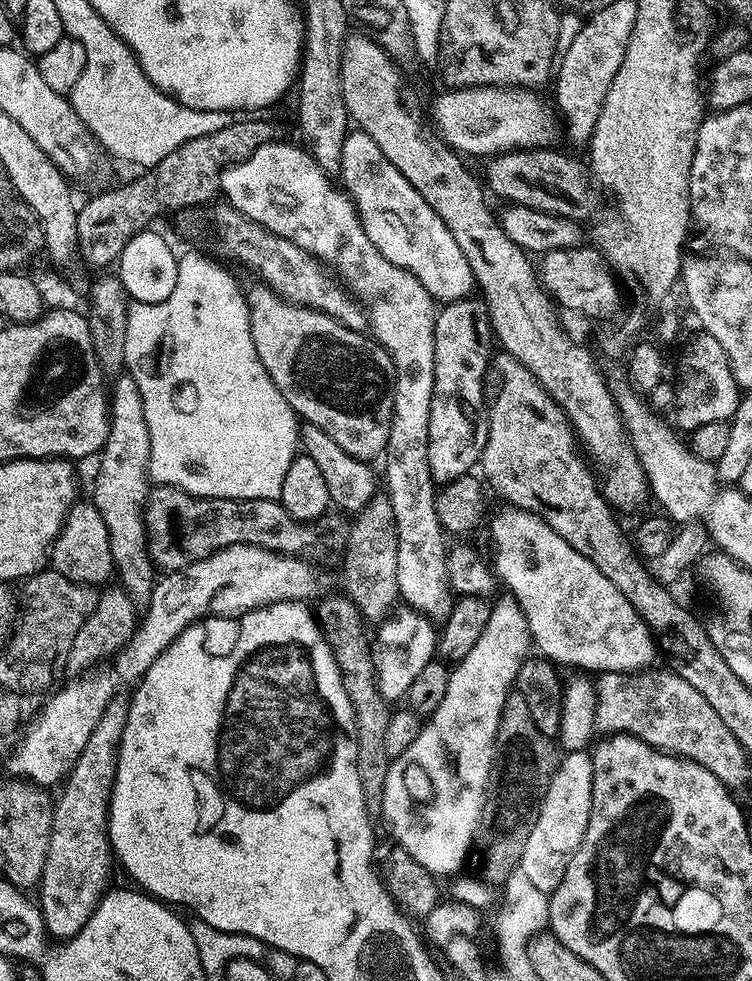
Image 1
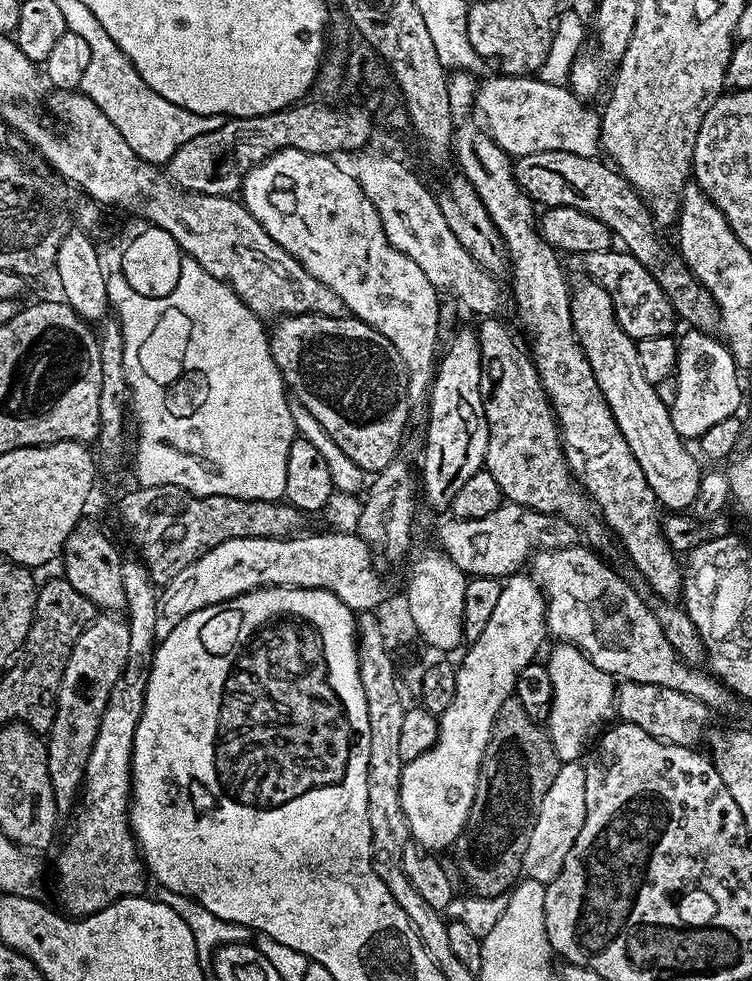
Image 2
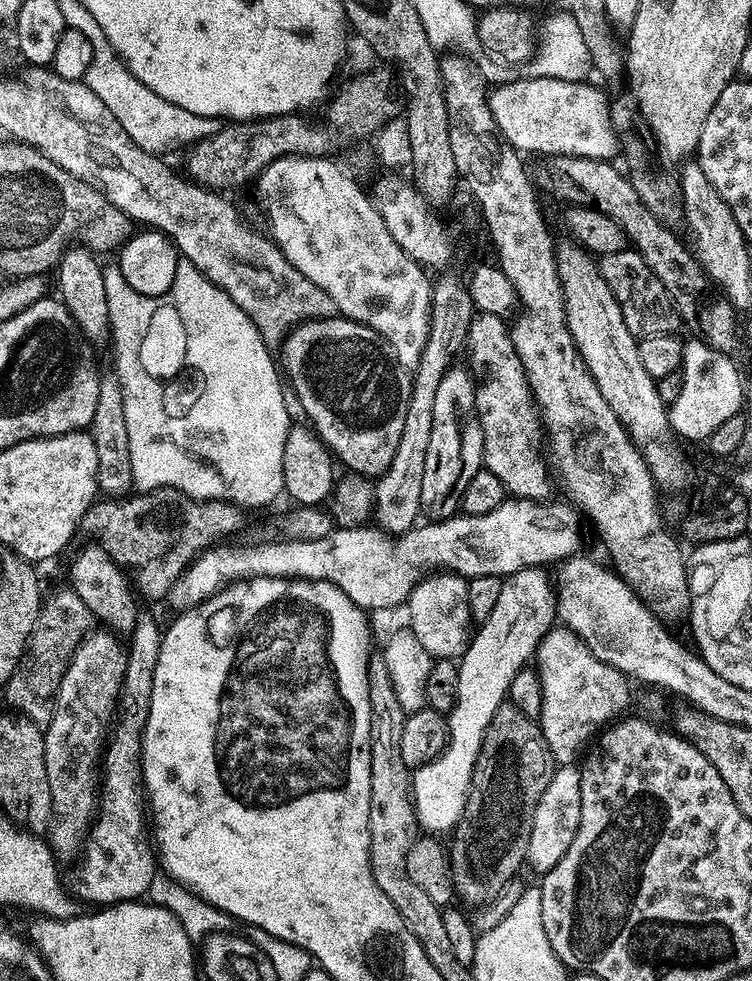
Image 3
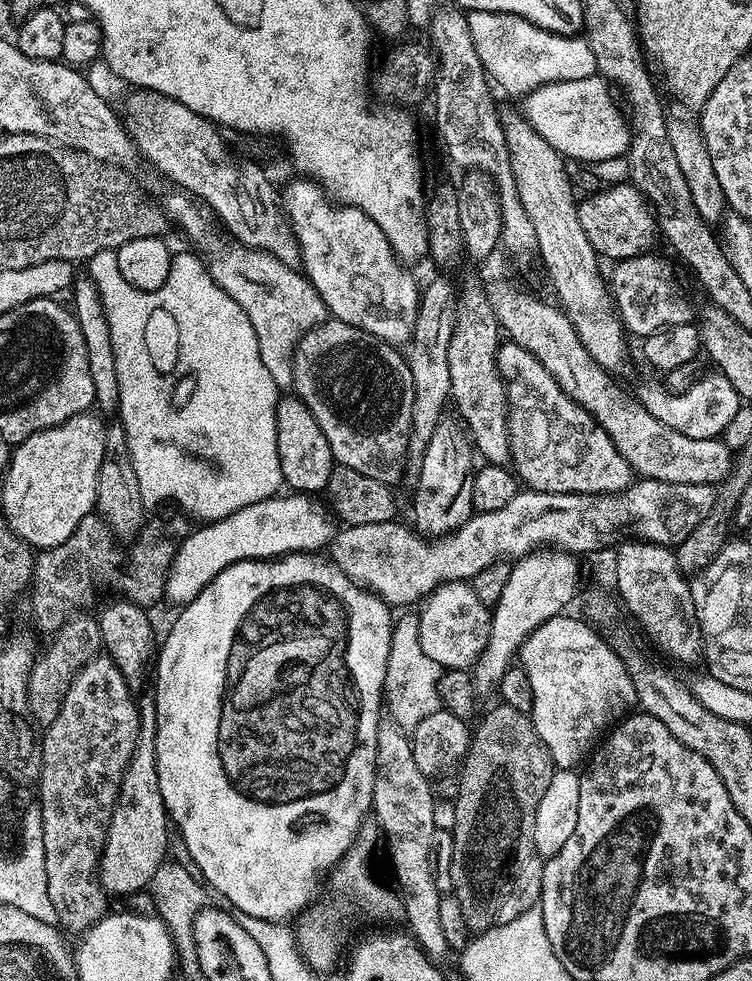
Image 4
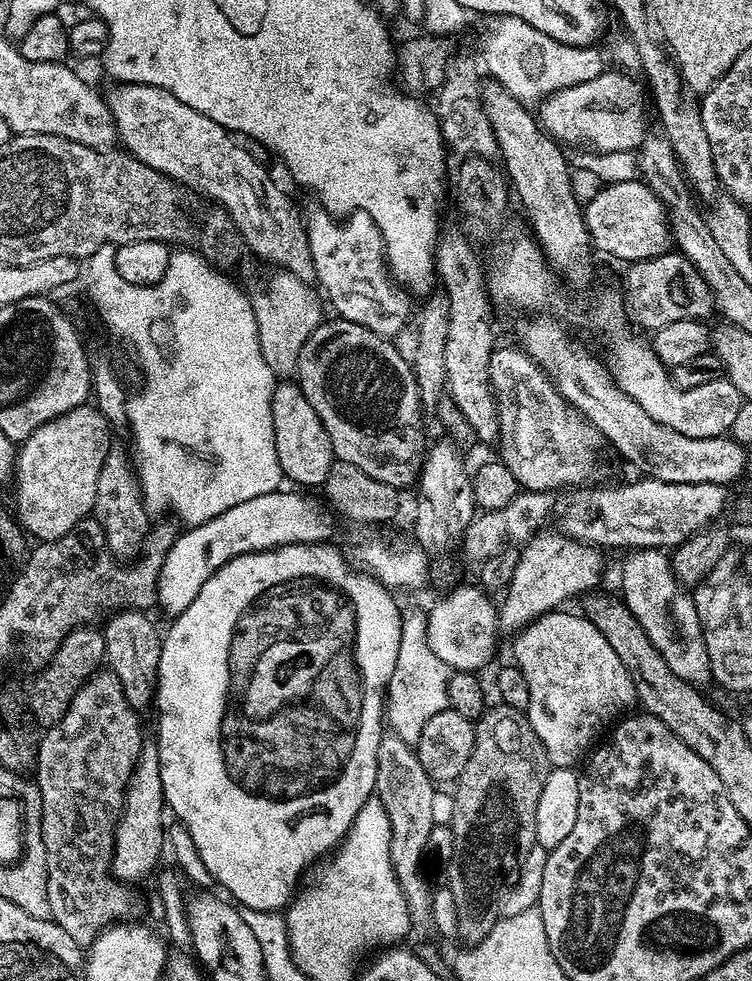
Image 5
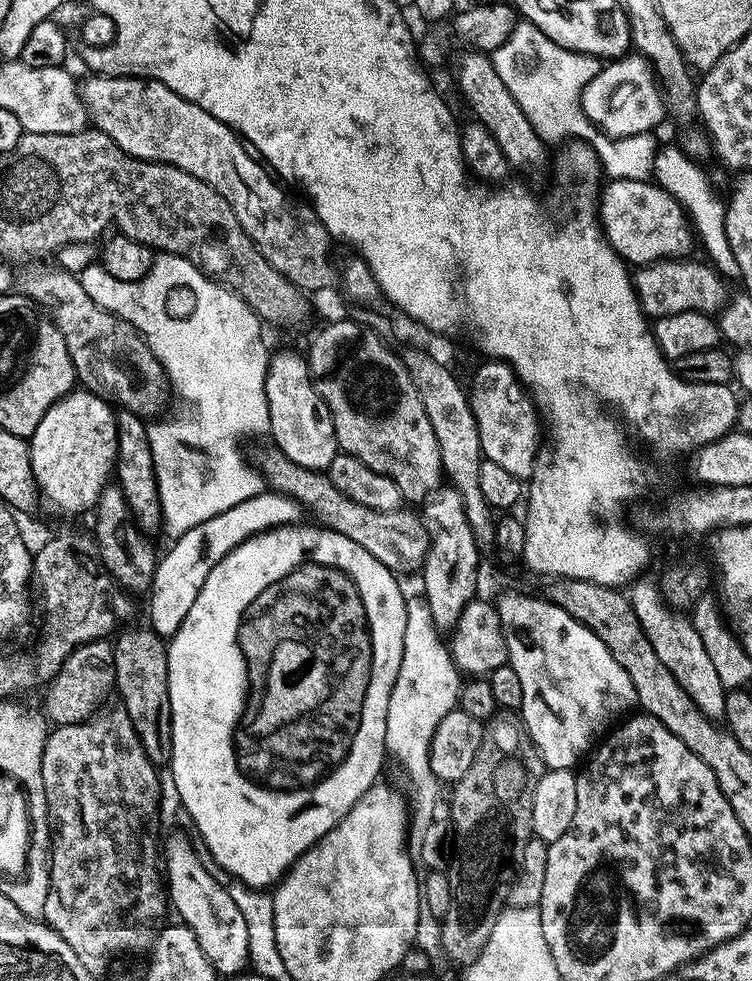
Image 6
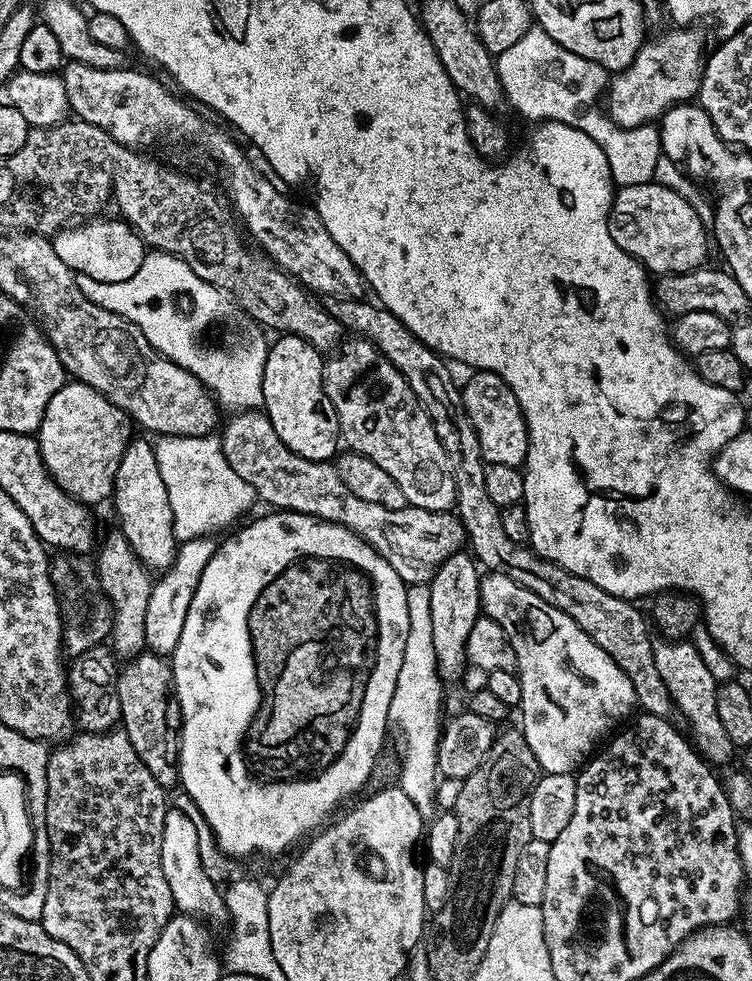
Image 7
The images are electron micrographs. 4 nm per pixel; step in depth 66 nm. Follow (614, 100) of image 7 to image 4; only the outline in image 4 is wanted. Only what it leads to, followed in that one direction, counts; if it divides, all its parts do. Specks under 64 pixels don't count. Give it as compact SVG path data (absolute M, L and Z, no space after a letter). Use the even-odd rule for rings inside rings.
M600 75L584 79L543 84L523 99L523 117L552 148L565 159L586 164L610 161L624 156L631 144L631 133L621 107L612 102L609 83Z

